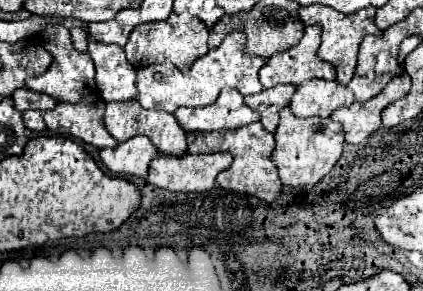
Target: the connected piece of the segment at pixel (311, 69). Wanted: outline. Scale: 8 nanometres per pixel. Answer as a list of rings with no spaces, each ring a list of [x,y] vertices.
[[[310,25],[306,27],[304,37],[296,47],[272,55],[258,73],[262,87],[270,89],[278,83],[290,83],[300,87],[316,77],[334,81],[336,71],[332,69],[332,65],[316,57],[316,51],[320,47],[320,33],[320,27]]]

